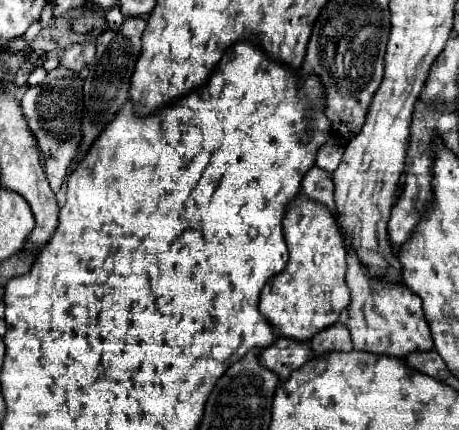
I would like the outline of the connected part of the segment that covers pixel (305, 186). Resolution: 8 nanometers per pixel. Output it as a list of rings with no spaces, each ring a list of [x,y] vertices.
[[[312,167],[302,179],[302,195],[306,195],[308,199],[314,199],[316,203],[326,205],[328,211],[334,217],[338,217],[338,211],[334,207],[334,181],[328,171],[320,167]]]

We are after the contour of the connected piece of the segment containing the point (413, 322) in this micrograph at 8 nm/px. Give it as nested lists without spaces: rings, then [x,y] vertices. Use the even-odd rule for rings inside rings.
[[[346,245],[348,249],[348,273],[346,285],[350,289],[352,301],[348,305],[348,329],[352,335],[354,349],[378,353],[378,355],[396,355],[406,357],[412,351],[428,351],[432,349],[432,333],[430,325],[422,311],[422,299],[414,295],[404,283],[386,283],[386,279],[374,279],[368,273],[368,267],[358,259],[356,249]]]

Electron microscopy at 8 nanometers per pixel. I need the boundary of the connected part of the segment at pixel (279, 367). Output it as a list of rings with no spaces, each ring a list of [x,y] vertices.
[[[278,337],[270,347],[258,353],[258,361],[268,371],[276,373],[280,381],[286,381],[292,371],[302,367],[310,359],[310,347],[306,343],[294,343],[294,339]]]

